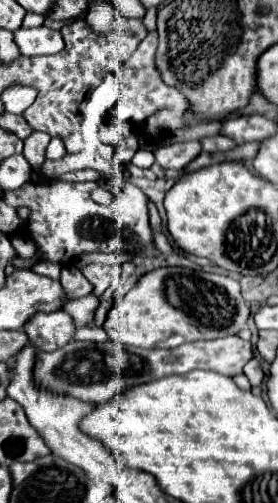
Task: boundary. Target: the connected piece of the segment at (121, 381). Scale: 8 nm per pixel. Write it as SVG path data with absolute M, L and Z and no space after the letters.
M241 337L193 341L167 351L165 349L151 349L151 351L133 349L133 347L119 345L113 339L105 343L71 341L69 345L51 353L39 351L35 381L39 381L43 387L55 393L69 393L73 397L79 397L83 401L97 405L97 403L111 401L113 397L117 397L129 387L157 381L169 375L185 375L195 369L209 369L227 377L235 377L243 373L245 363L251 359L253 359L253 347L249 341L243 341Z

